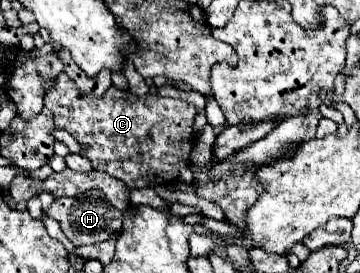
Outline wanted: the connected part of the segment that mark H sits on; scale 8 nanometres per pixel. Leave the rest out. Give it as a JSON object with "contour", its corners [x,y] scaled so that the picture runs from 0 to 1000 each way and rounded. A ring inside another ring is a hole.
{"contour":[[[250,696],[250,703],[211,718],[211,725],[156,725],[150,747],[139,755],[133,784],[167,813],[178,857],[189,864],[189,879],[206,901],[289,886],[311,850],[339,835],[339,806],[344,806],[344,777],[317,762],[300,733],[283,733],[278,696]]]}

